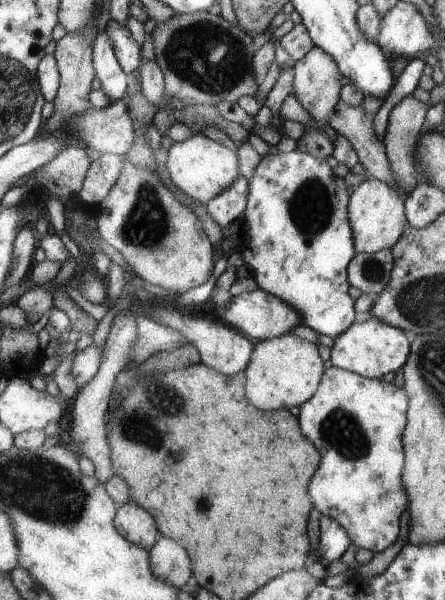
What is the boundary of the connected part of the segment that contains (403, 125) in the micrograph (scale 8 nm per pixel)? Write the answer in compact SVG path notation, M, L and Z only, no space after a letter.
M408 94L389 112L388 125L383 137L383 143L386 149L386 156L388 156L388 162L390 162L390 170L394 172L394 178L398 180L398 184L394 186L394 190L397 190L403 199L407 199L412 190L418 186L418 178L416 178L416 170L414 170L415 148L417 146L417 138L421 134L422 126L426 122L425 116L426 112L428 112L426 108L428 108L426 104L422 104L412 94Z

